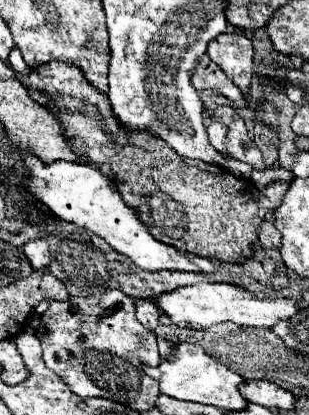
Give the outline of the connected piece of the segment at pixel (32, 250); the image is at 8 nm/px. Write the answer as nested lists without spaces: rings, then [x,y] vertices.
[[[35,239],[35,241],[29,241],[25,247],[23,247],[23,253],[27,255],[29,263],[33,269],[43,269],[49,265],[51,261],[51,253],[49,253],[49,245],[45,239]]]

